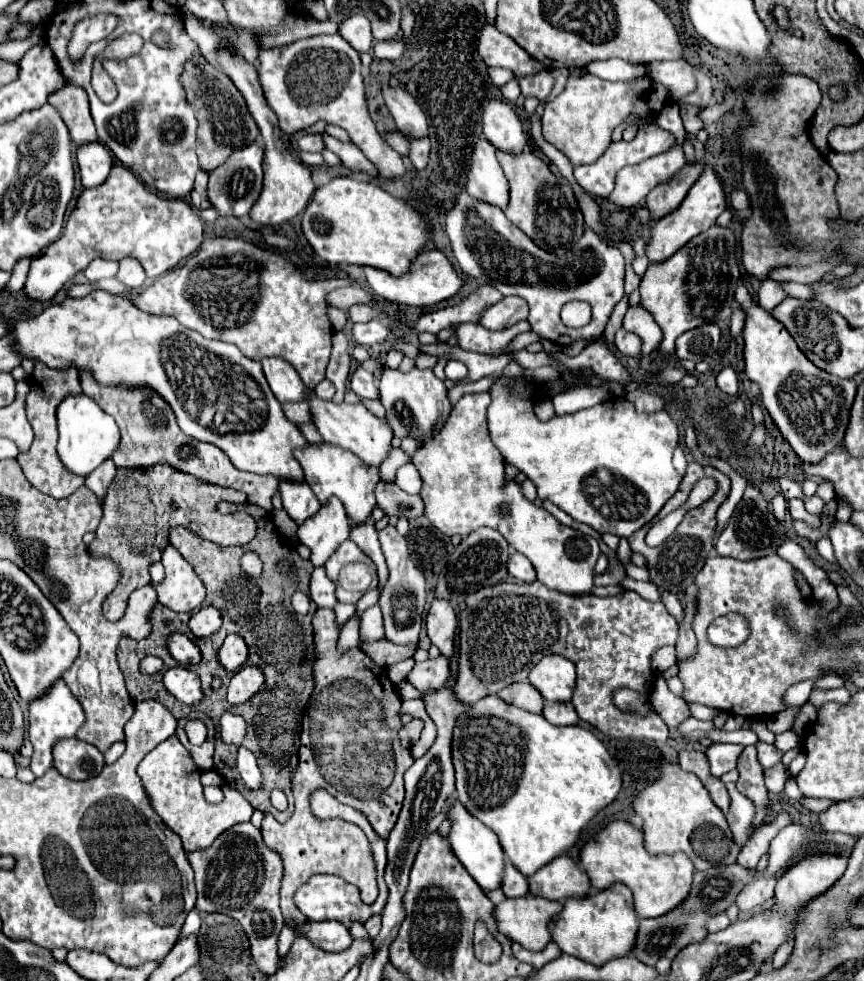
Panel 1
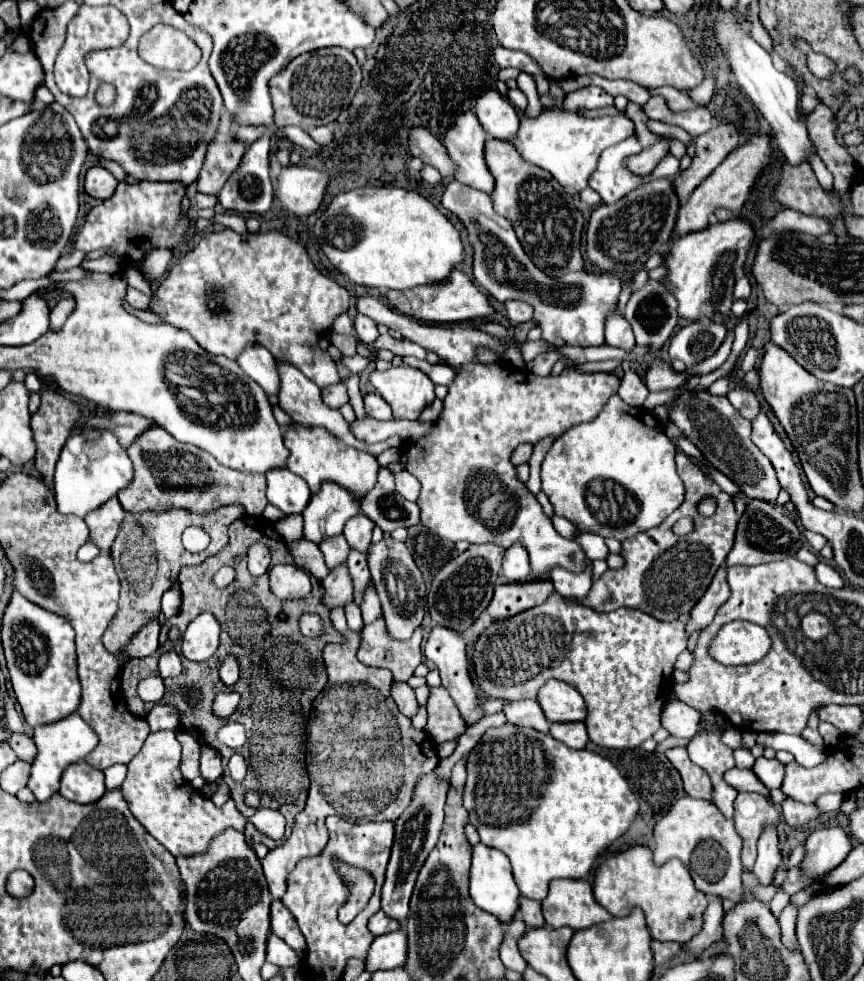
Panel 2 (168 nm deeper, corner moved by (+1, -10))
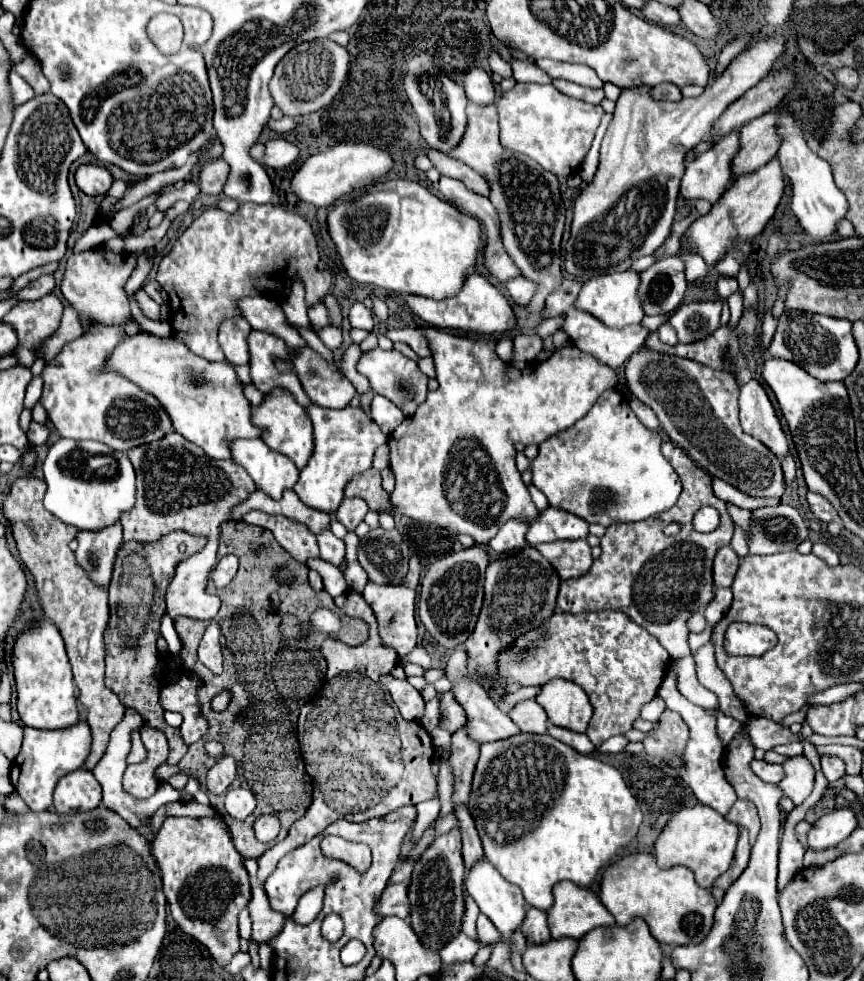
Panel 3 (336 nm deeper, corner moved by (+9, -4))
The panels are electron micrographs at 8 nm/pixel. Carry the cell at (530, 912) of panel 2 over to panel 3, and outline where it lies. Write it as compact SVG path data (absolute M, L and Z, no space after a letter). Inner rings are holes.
M528 908L528 914L526 914L520 930L530 944L544 944L544 942L552 940L550 930L548 930L546 912L540 912L536 908Z

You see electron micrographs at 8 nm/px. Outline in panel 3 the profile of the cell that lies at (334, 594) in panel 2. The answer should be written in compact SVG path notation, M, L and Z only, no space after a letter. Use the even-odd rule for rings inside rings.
M330 528L328 530L322 530L322 534L318 534L318 546L320 546L320 556L322 560L330 562L330 564L340 564L344 560L344 554L346 554L346 546L344 546L344 540L336 538Z

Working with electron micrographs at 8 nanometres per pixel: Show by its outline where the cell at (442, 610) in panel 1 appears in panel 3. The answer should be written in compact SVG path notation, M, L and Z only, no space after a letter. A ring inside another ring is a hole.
M472 676L456 682L452 692L468 714L466 730L470 738L478 742L494 742L506 740L508 736L516 736L520 732L510 716L502 712L494 700L490 700L488 692Z

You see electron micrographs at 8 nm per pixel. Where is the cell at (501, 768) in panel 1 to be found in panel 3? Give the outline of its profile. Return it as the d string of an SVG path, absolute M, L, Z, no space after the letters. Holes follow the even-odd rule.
M524 732L508 740L482 744L468 810L476 822L486 860L498 868L504 880L522 890L524 900L530 906L544 912L554 904L552 886L556 882L570 880L582 888L592 886L600 870L612 862L618 850L626 848L636 838L642 824L642 810L616 768L578 754L574 748L548 734L538 736ZM532 814L542 814L542 820L534 830Z

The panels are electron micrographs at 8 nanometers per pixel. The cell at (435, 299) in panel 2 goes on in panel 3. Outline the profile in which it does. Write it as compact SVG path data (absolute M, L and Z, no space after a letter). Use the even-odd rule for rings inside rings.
M470 274L464 288L458 296L450 300L430 300L422 296L406 296L406 304L410 310L420 316L420 320L428 322L430 326L438 328L450 328L450 330L464 330L464 332L476 332L482 336L502 336L510 334L516 328L516 314L508 302L508 298L488 282L488 278L480 274Z

